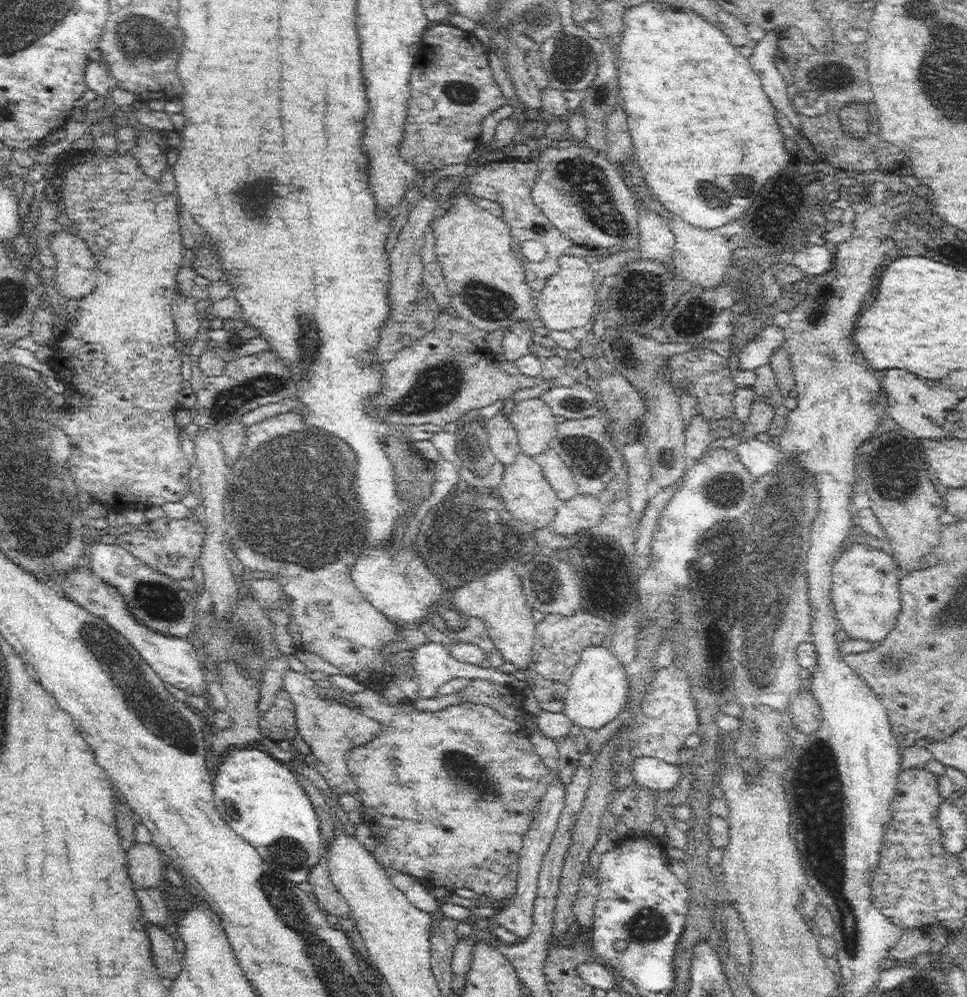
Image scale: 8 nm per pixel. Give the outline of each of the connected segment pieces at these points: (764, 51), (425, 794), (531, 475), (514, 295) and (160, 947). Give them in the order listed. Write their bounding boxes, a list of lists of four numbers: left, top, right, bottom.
[[748,36,800,126],[332,687,558,905],[498,451,561,530],[431,194,537,333],[148,926,182,980]]

